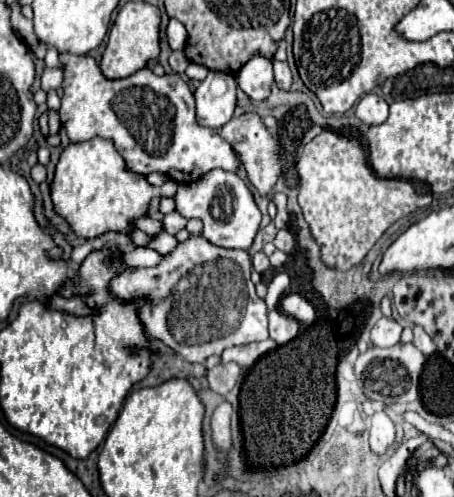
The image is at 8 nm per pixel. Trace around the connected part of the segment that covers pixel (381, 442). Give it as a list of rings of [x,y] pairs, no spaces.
[[[376,411],[370,417],[370,447],[372,447],[372,451],[378,455],[386,453],[392,447],[394,439],[396,439],[394,421],[384,411]]]

